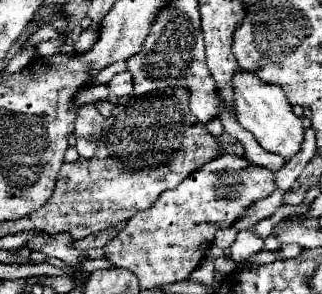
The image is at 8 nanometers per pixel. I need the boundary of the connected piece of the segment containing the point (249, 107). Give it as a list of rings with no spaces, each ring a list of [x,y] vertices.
[[[254,73],[234,75],[234,113],[238,123],[256,137],[262,149],[270,153],[278,153],[286,161],[292,159],[302,149],[304,131],[306,131],[302,125],[302,119],[292,113],[292,105],[288,103],[282,89],[258,81]]]

